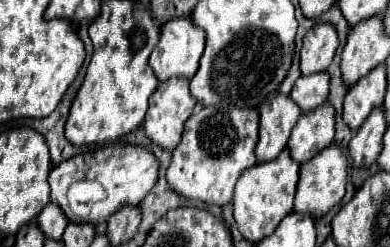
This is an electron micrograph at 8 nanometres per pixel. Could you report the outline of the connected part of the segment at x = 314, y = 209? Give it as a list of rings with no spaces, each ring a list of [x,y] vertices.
[[[333,143],[333,145],[325,147],[321,153],[317,153],[313,159],[309,159],[307,163],[301,165],[293,211],[307,213],[313,219],[323,217],[333,205],[337,205],[343,199],[345,183],[347,183],[347,155]]]

